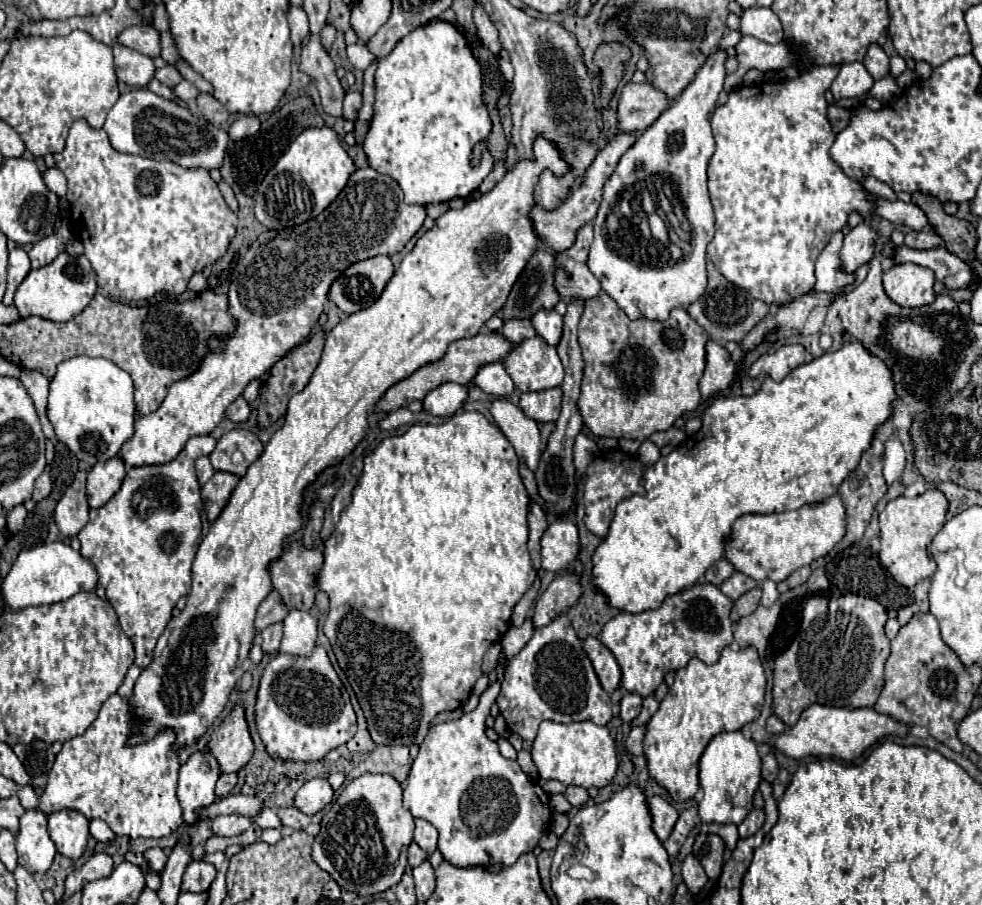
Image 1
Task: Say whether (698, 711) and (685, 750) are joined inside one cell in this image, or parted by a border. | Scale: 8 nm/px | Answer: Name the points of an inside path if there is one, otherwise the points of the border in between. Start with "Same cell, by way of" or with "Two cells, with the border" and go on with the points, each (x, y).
Same cell, by way of (688, 750)

